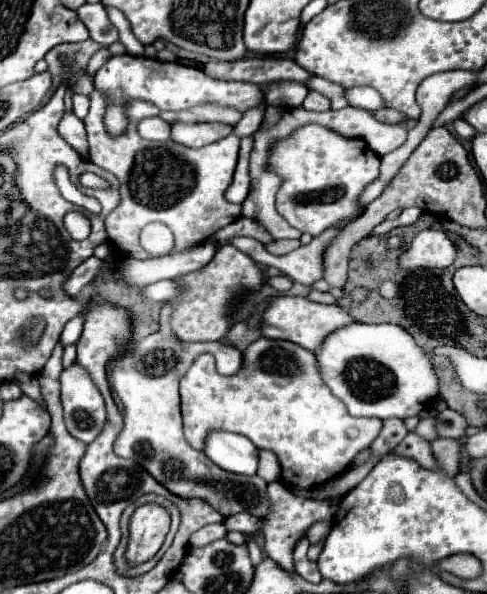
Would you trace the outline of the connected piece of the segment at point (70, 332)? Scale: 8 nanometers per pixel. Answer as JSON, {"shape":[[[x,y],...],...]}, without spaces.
{"shape":[[[77,315],[77,317],[73,317],[73,319],[65,325],[65,329],[63,329],[63,333],[61,333],[61,343],[63,343],[63,347],[65,347],[65,345],[71,345],[71,343],[77,343],[77,339],[79,339],[79,335],[81,335],[81,331],[83,331],[83,321],[85,321],[85,315]]]}

